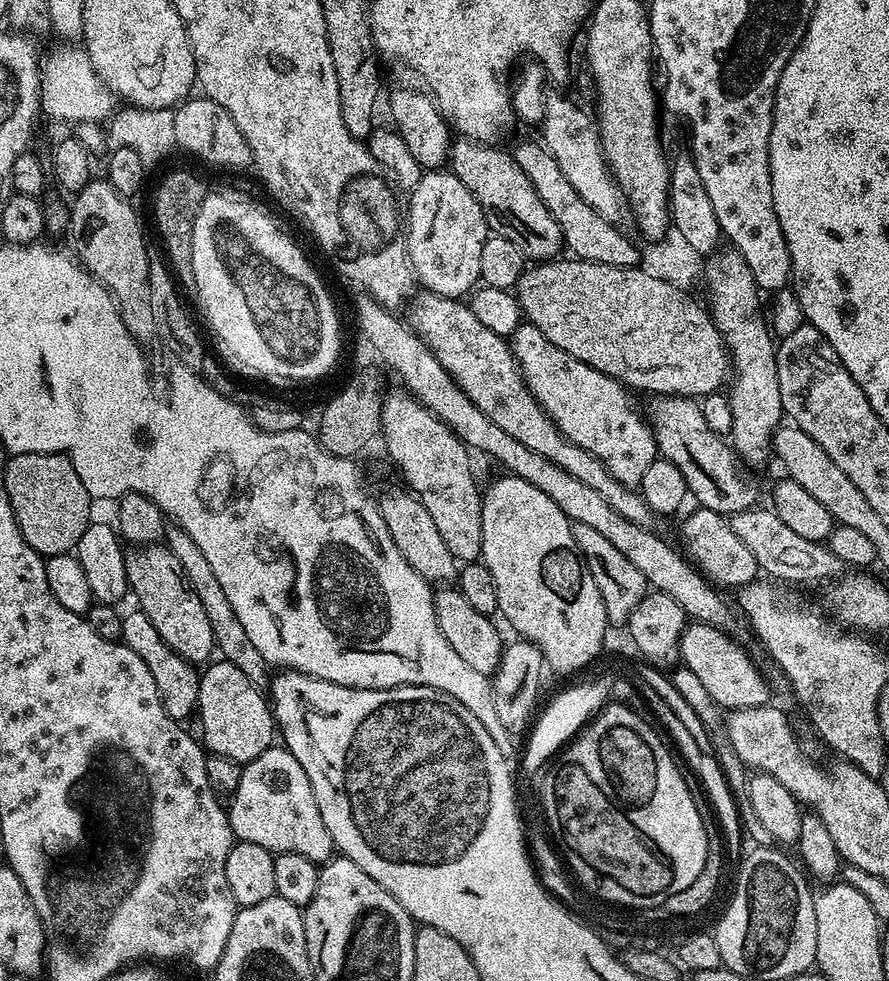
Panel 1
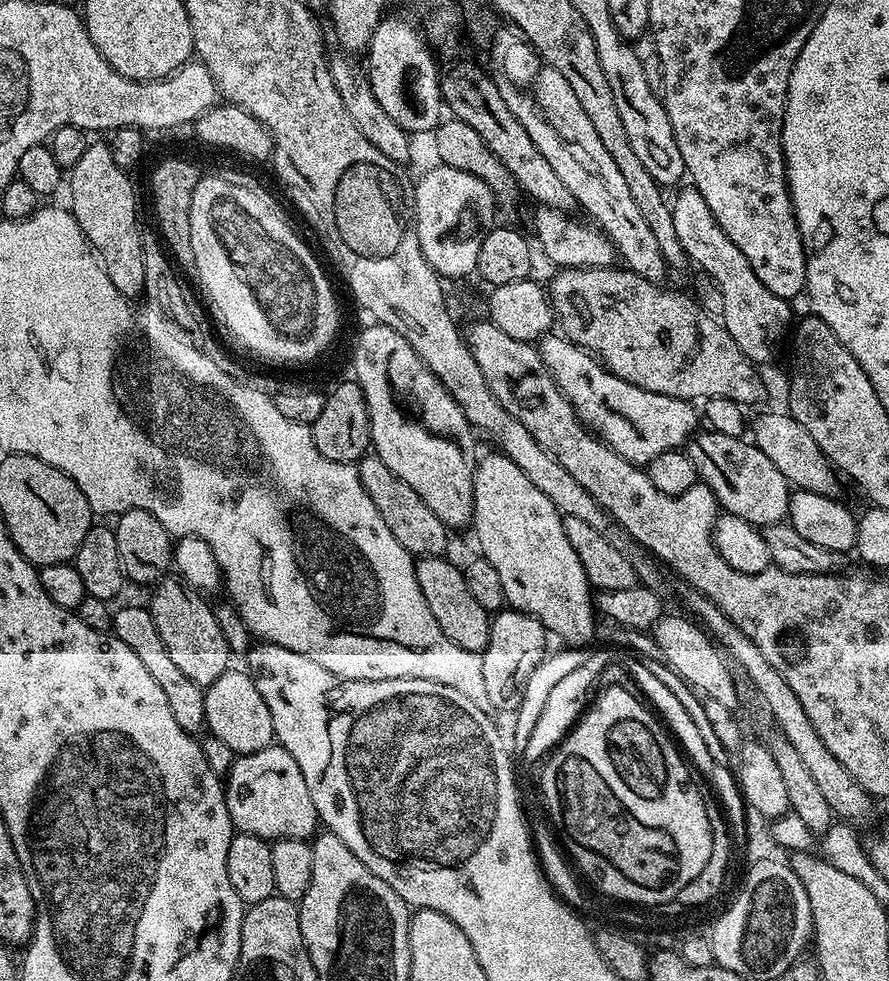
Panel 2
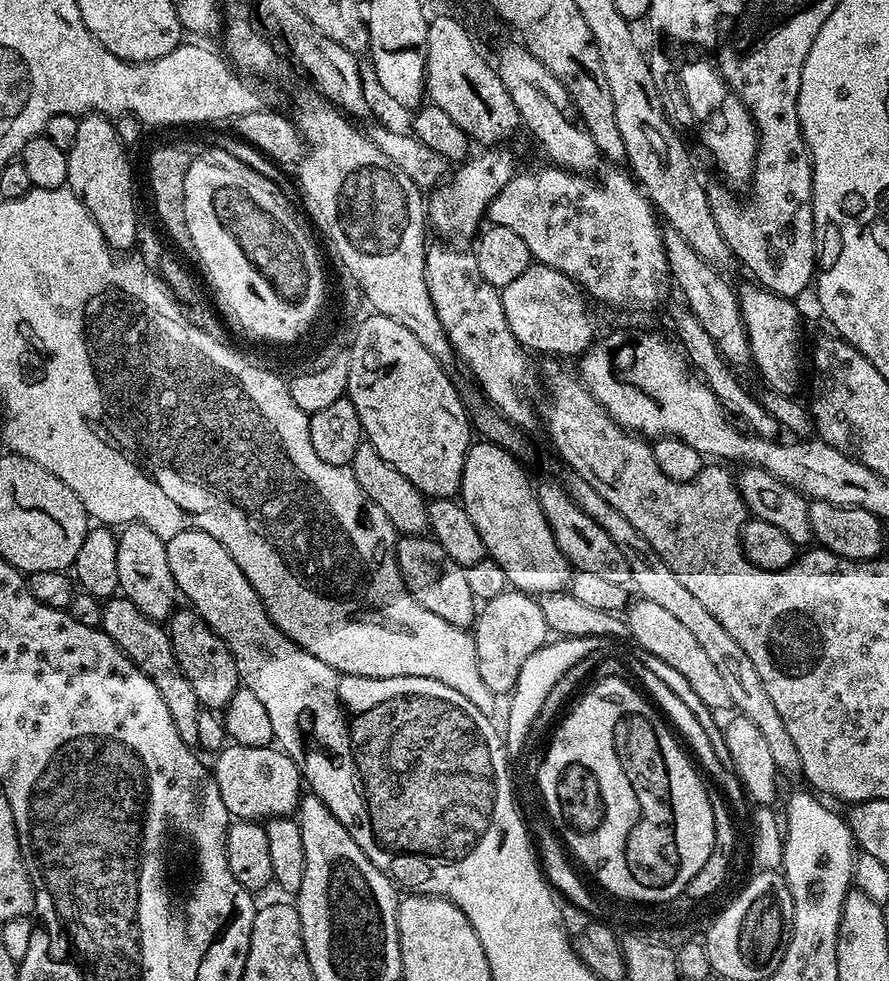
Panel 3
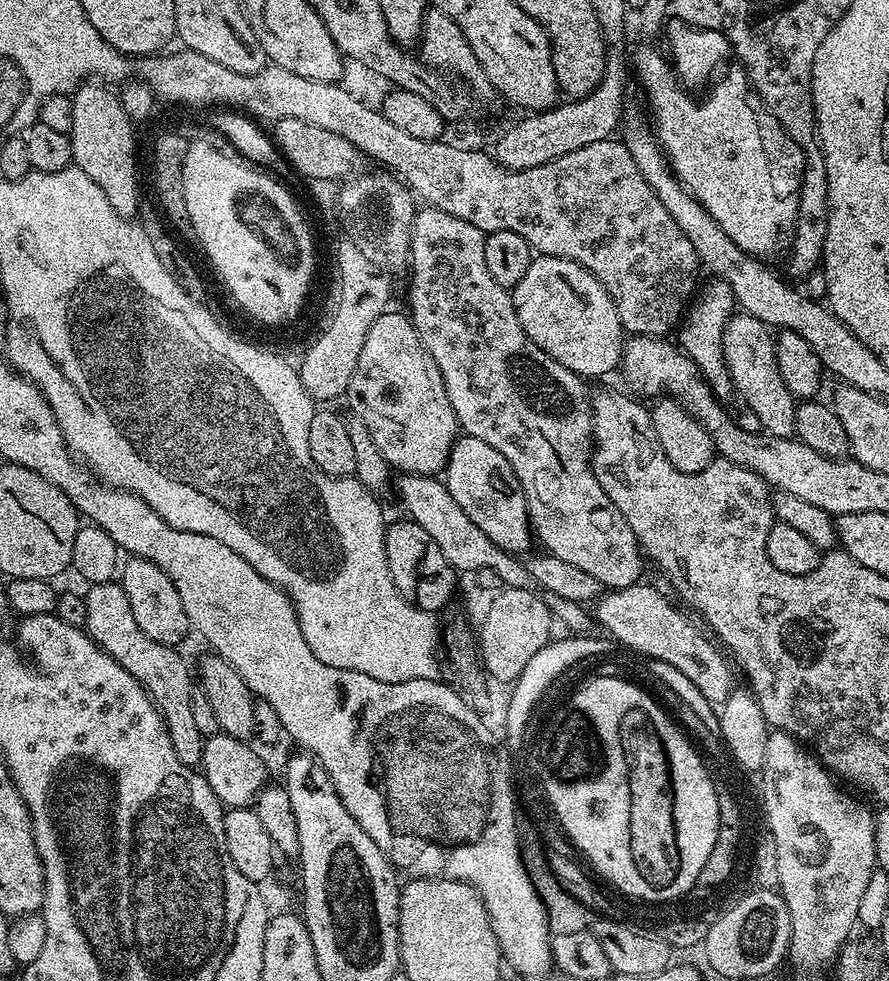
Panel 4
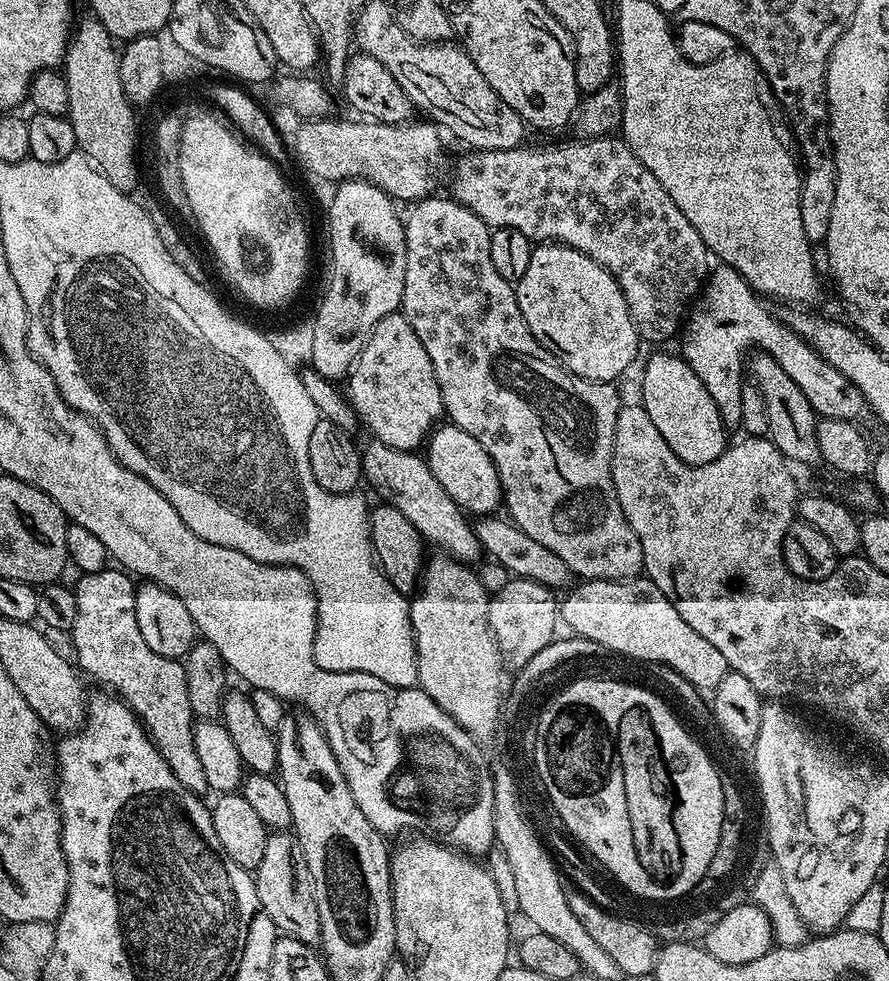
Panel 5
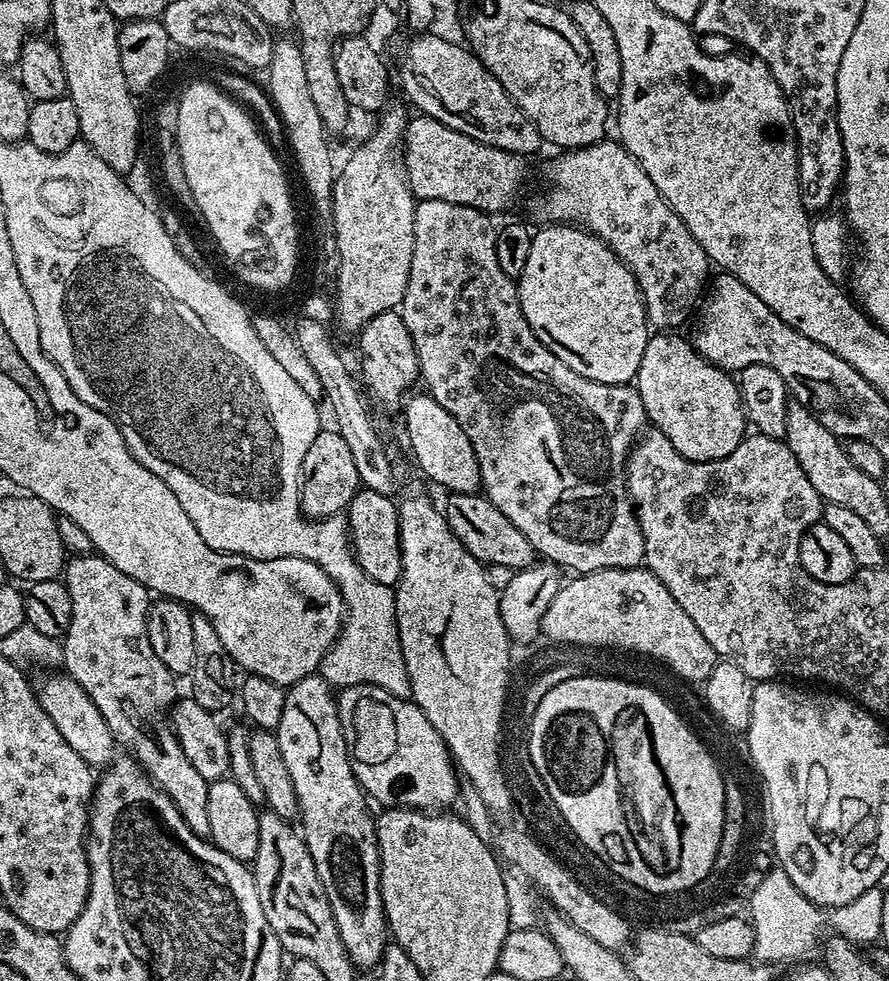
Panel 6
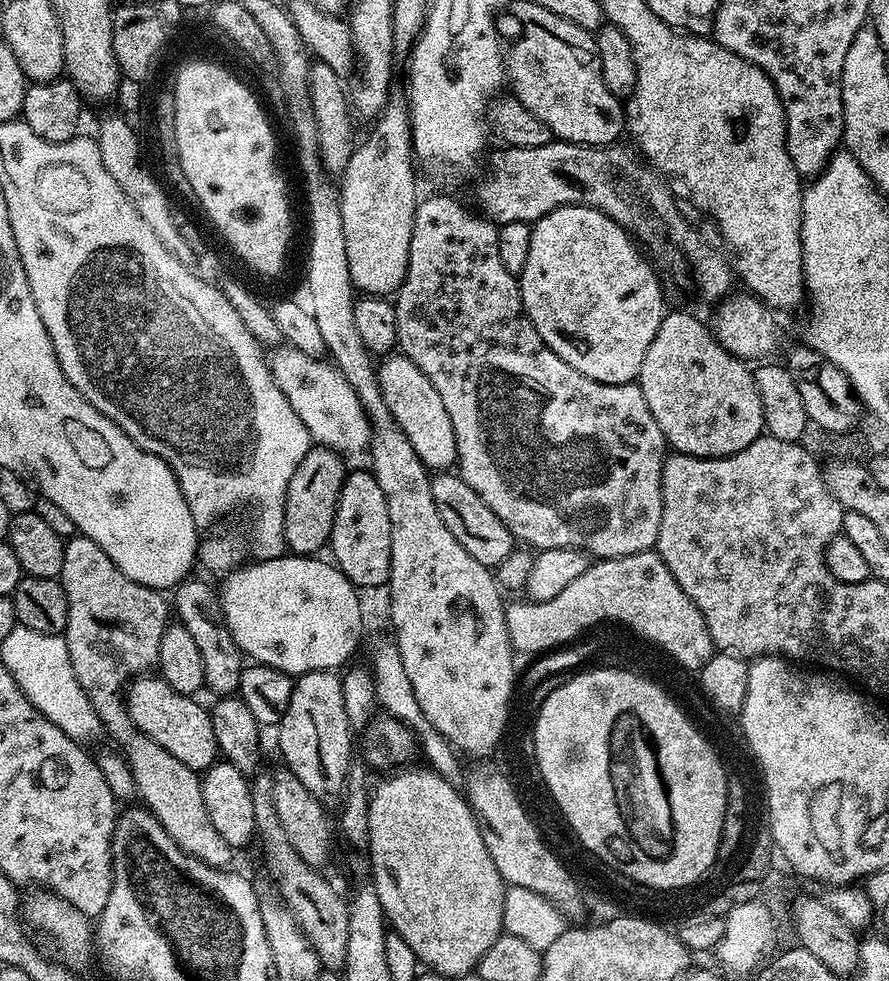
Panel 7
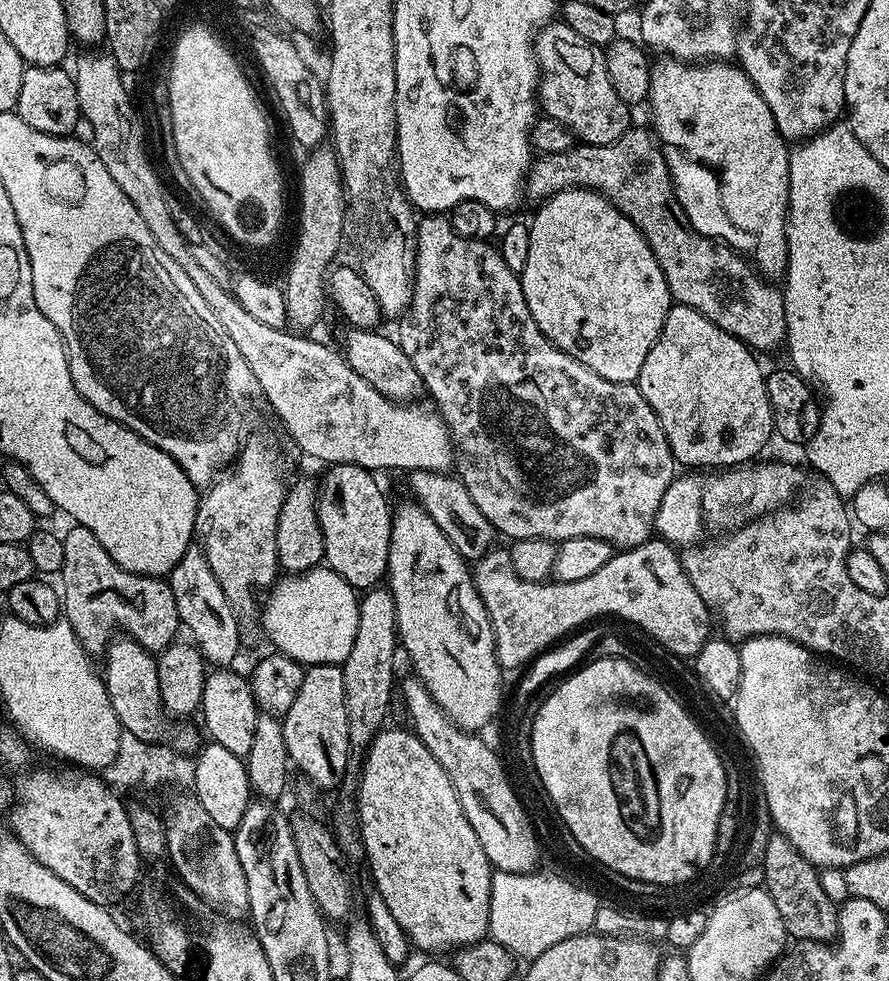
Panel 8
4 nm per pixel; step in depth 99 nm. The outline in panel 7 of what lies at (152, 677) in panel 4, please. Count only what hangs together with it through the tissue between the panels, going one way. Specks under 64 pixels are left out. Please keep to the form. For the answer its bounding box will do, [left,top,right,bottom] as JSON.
[58,534,234,869]

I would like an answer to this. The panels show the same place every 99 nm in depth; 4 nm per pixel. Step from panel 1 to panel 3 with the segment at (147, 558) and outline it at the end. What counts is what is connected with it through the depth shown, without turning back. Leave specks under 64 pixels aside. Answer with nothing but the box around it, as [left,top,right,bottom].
[166,606,242,710]

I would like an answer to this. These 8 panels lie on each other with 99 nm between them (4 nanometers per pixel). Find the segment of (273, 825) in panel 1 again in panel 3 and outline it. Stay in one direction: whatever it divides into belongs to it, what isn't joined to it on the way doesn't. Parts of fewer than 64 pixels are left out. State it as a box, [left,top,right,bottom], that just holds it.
[214,742,302,822]

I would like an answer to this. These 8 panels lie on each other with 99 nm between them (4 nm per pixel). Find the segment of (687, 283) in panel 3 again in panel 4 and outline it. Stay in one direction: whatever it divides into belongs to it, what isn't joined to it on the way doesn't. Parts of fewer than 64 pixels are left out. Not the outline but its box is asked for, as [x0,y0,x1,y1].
[722,311,798,437]

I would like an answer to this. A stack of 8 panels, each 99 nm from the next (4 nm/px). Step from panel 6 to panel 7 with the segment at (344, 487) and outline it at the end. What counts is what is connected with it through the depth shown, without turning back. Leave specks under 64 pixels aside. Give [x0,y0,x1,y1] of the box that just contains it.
[284,446,346,556]

